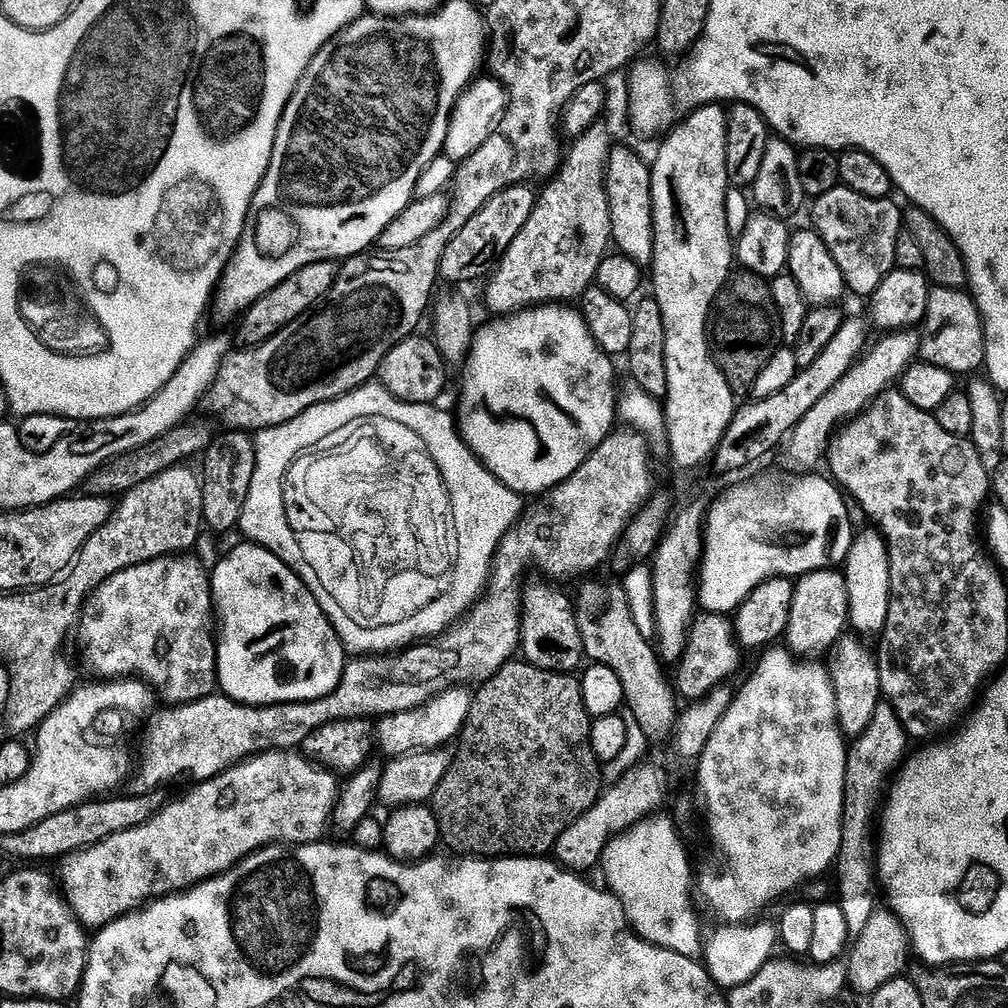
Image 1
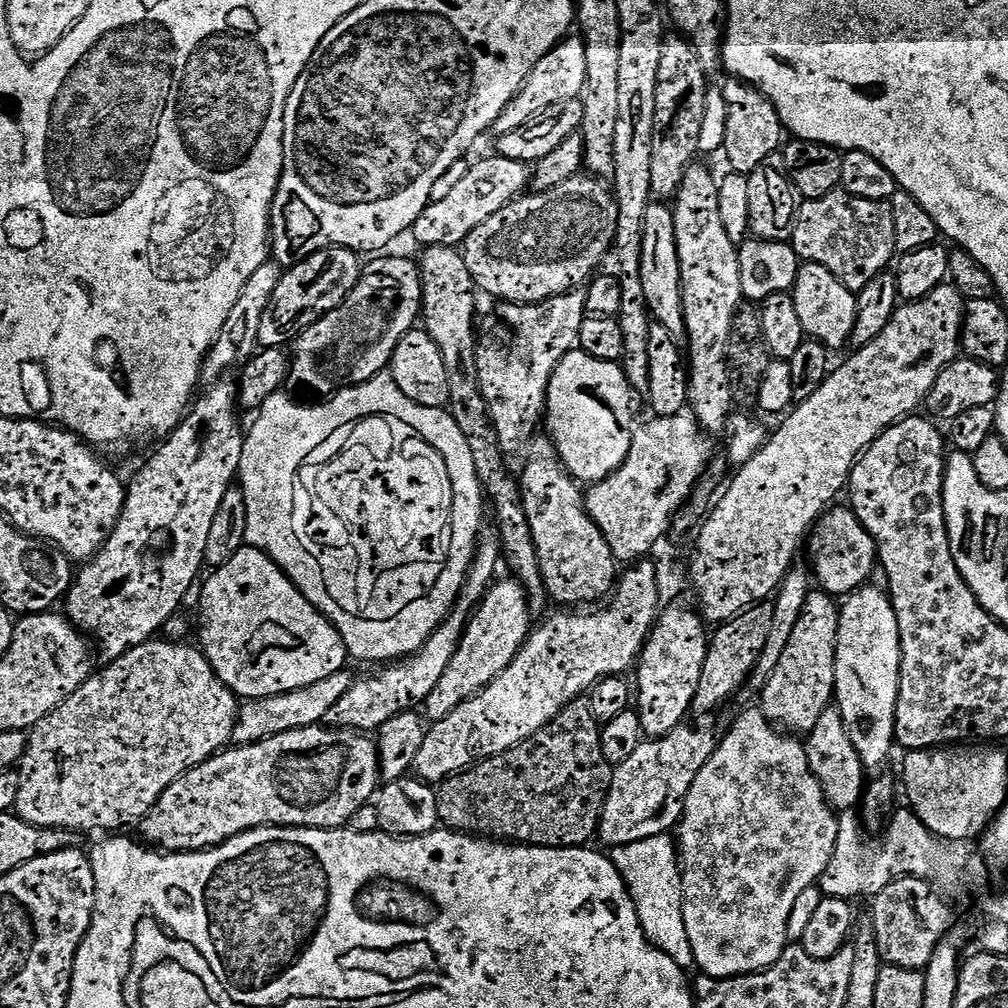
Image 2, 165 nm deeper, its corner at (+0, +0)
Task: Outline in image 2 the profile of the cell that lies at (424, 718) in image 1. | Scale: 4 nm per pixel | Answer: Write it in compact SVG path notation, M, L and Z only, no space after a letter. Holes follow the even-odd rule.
M515 578L497 579L491 585L484 599L471 615L464 636L456 647L445 673L438 684L431 690L422 704L423 711L428 711L427 719L435 722L446 718L459 704L466 702L471 696L477 696L487 684L520 653L520 648L528 639L530 609L528 595L520 581Z

